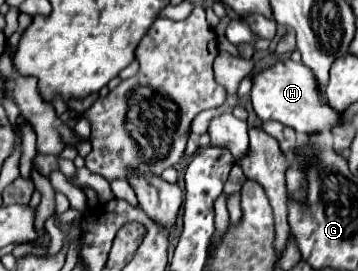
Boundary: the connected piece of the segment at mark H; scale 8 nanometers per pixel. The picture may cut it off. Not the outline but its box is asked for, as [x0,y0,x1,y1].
[251,59,339,135]

